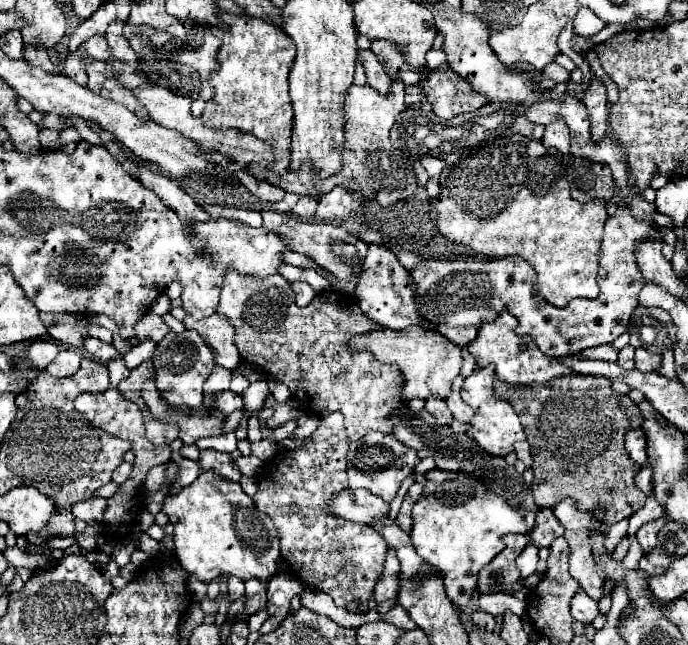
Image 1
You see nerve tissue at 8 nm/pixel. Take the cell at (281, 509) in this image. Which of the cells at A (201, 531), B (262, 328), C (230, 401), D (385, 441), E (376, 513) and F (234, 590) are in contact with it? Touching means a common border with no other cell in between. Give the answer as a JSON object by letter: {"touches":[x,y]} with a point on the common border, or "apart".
{"A":{"touches":[272,521]},"B":{"touches":[343,422]},"C":"apart","D":{"touches":[347,465]},"E":{"touches":[341,517]},"F":"apart"}

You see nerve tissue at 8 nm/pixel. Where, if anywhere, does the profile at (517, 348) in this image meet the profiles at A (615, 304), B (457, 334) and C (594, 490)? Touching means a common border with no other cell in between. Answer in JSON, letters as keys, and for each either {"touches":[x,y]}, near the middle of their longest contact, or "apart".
{"A":{"touches":[520,334]},"B":{"touches":[474,338]},"C":{"touches":[532,383]}}

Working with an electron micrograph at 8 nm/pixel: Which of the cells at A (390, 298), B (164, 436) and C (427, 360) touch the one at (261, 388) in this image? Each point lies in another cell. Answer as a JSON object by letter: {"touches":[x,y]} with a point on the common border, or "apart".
{"A":"apart","B":"apart","C":"apart"}

